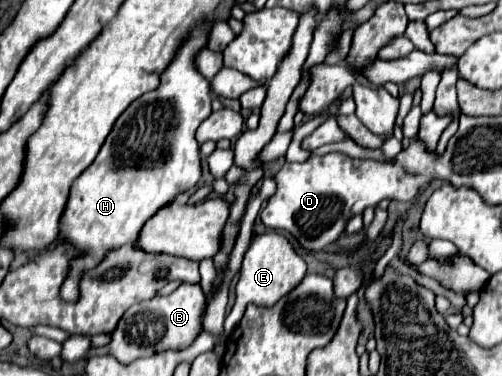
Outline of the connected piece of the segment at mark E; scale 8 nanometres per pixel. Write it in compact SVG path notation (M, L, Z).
M269 232L269 234L255 236L255 240L251 242L249 250L245 252L245 258L241 264L241 274L239 274L239 282L237 282L237 302L225 318L225 336L229 336L235 330L235 326L239 324L237 318L243 316L247 304L253 302L259 306L273 306L277 300L287 296L287 292L291 292L291 288L295 288L295 284L299 284L303 280L305 270L307 270L307 266L305 266L303 258L295 252L293 244L283 234Z

